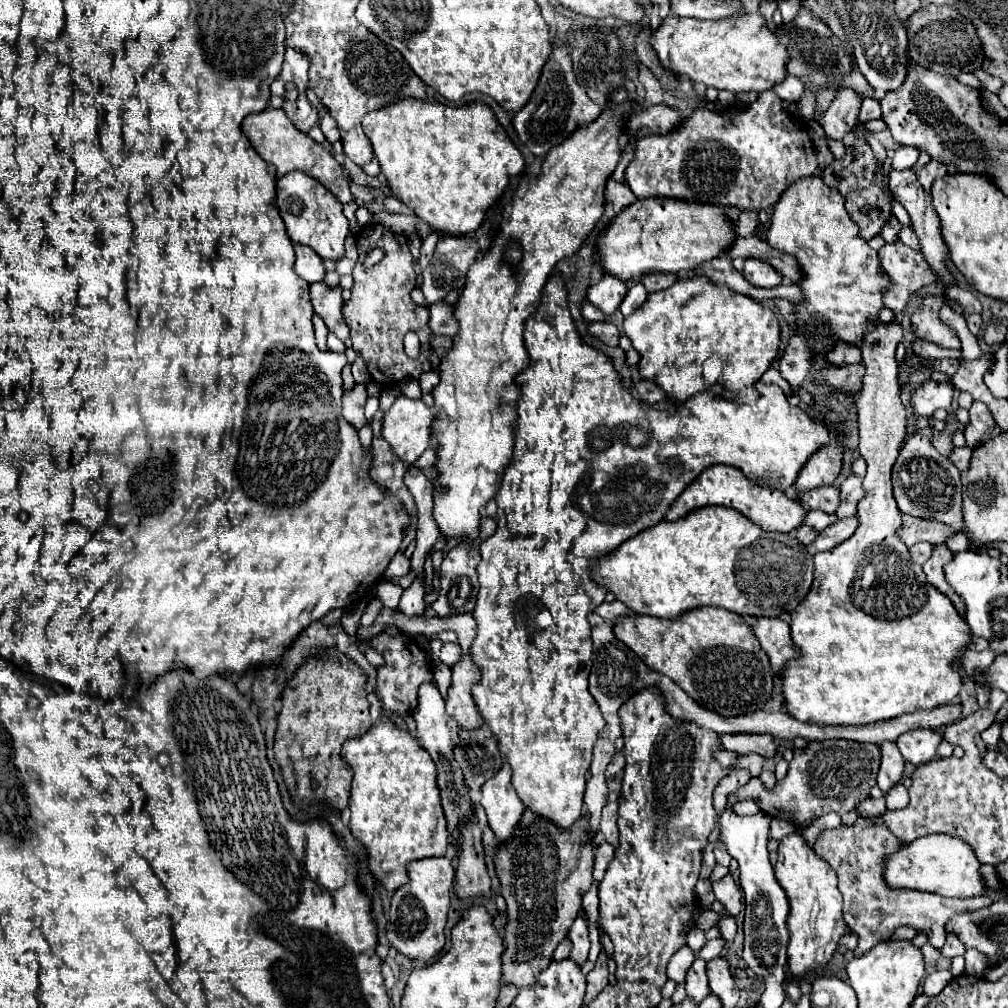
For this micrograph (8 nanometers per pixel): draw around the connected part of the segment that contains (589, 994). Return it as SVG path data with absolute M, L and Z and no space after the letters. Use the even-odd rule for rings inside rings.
M600 952L598 960L596 960L596 966L594 966L592 972L586 974L586 980L588 980L588 988L586 988L584 1004L588 1006L608 984L608 968L606 968L606 954L604 952Z

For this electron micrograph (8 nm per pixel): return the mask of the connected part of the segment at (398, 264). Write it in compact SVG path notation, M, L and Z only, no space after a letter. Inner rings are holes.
M374 226L368 232L362 232L358 236L358 254L360 260L356 262L352 276L352 296L342 304L344 321L350 330L354 330L354 348L364 356L372 380L378 384L394 384L402 382L406 378L418 378L422 372L430 370L428 362L428 350L430 350L430 328L428 328L428 308L420 306L410 300L410 290L416 286L416 272L412 264L412 254L408 248L408 238L404 234L394 234L386 230L384 226ZM370 248L382 248L384 258L374 266L364 270L362 268L362 254L366 254ZM408 330L414 330L420 338L420 356L408 358L404 354L402 338ZM366 348L372 348L372 352L366 352ZM372 354L372 362L370 360Z

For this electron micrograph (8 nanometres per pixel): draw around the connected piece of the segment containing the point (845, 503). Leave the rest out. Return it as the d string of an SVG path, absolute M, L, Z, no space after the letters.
M850 474L842 484L840 484L840 496L842 502L836 510L838 518L850 518L856 514L856 506L862 500L862 496L866 496L864 488L862 488L862 478L858 474Z

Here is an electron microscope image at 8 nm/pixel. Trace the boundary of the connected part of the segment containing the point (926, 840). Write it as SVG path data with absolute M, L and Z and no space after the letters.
M948 834L922 836L884 858L884 880L890 890L920 890L948 898L970 898L984 892L980 878L980 862L970 846Z

